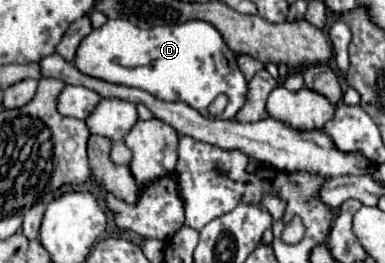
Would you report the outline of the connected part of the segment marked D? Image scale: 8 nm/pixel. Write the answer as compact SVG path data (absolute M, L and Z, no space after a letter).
M110 19L82 39L74 65L90 77L144 89L160 101L182 101L204 117L208 115L208 105L224 93L228 105L222 119L234 119L248 93L248 81L236 63L236 53L224 43L214 25L198 19L146 31L126 19Z

